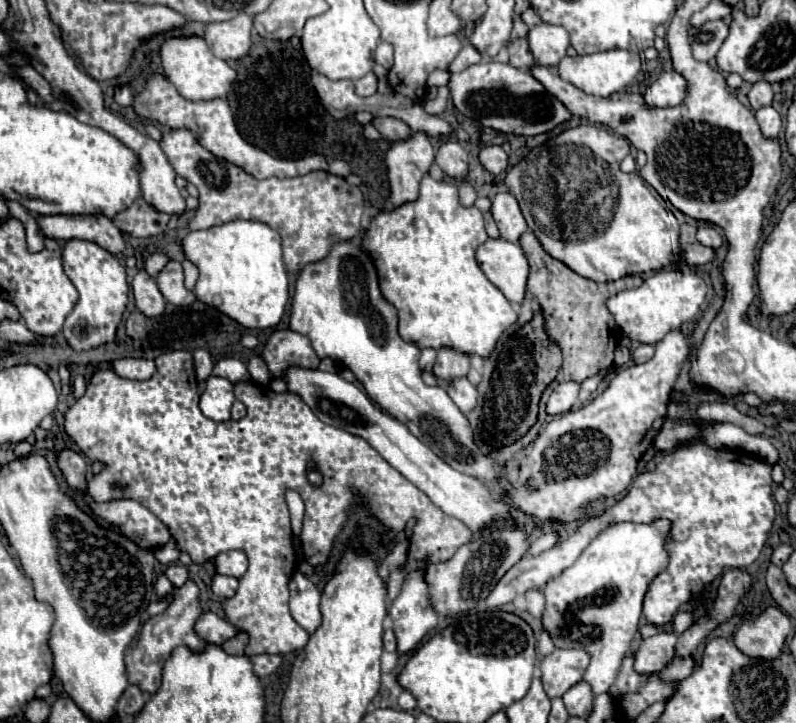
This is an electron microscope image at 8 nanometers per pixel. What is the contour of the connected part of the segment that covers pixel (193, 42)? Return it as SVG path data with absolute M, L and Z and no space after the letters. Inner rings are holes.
M171 36L161 44L159 56L163 62L163 72L187 100L225 98L235 80L235 70L229 68L225 60L215 58L201 36Z

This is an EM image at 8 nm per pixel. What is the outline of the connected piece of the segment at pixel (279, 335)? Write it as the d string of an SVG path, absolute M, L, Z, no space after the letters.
M275 330L269 340L269 346L263 350L265 362L271 370L287 366L287 362L295 362L299 366L317 366L319 358L311 350L311 344L305 336L293 330Z

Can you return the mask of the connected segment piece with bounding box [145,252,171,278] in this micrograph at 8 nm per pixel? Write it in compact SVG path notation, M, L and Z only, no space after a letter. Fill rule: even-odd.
M155 252L155 254L151 254L147 260L145 260L145 270L147 270L147 274L151 274L153 278L165 268L165 264L169 262L171 258L167 256L167 254L159 254L159 252Z

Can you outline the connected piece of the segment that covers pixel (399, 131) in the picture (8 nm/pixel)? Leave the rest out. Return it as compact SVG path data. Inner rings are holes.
M373 118L373 126L389 142L399 142L399 140L405 140L405 138L411 136L411 128L397 118Z

